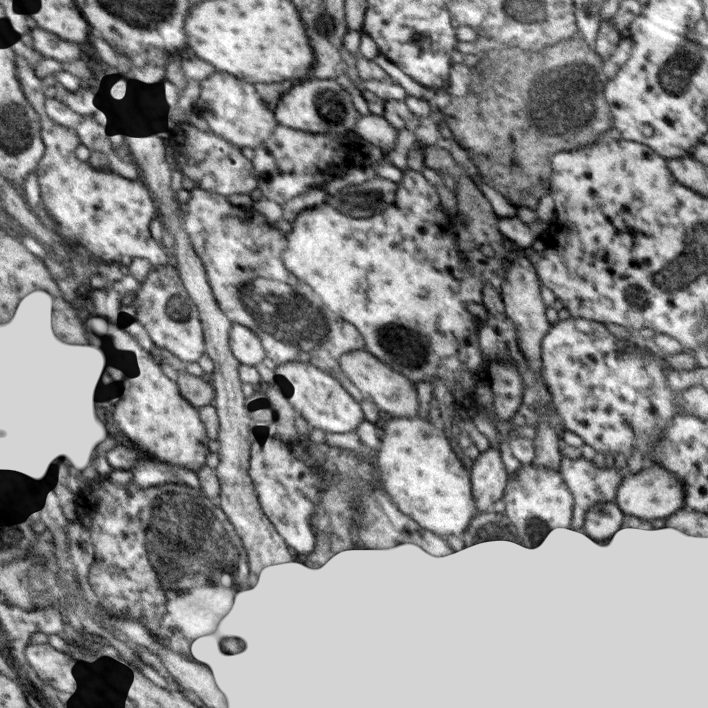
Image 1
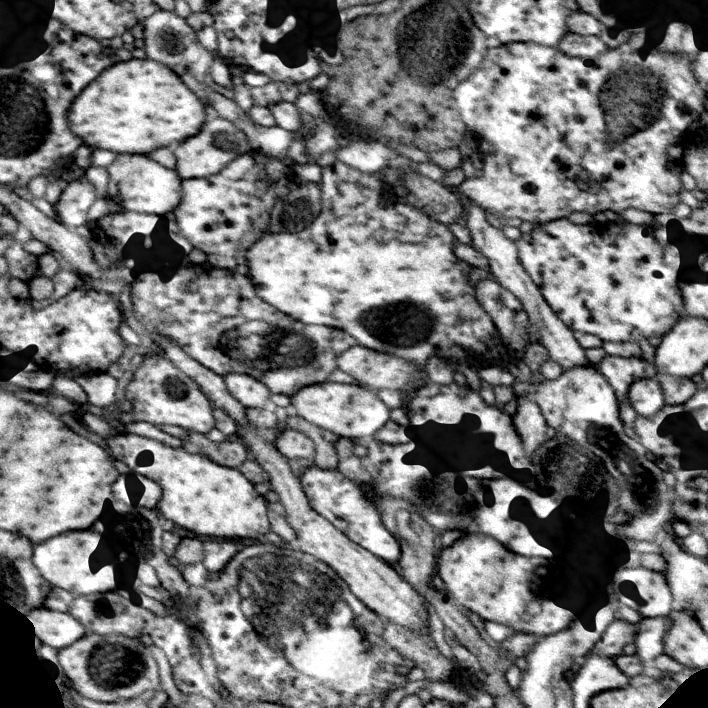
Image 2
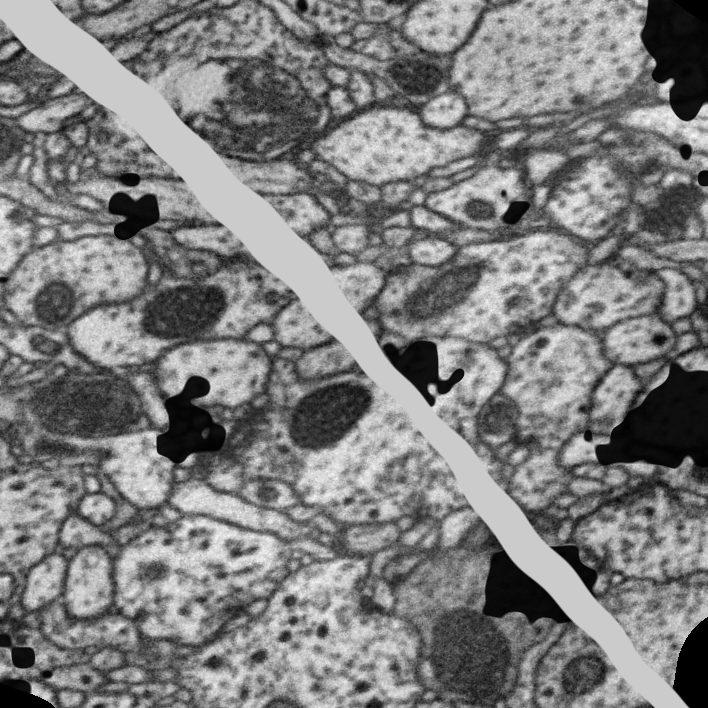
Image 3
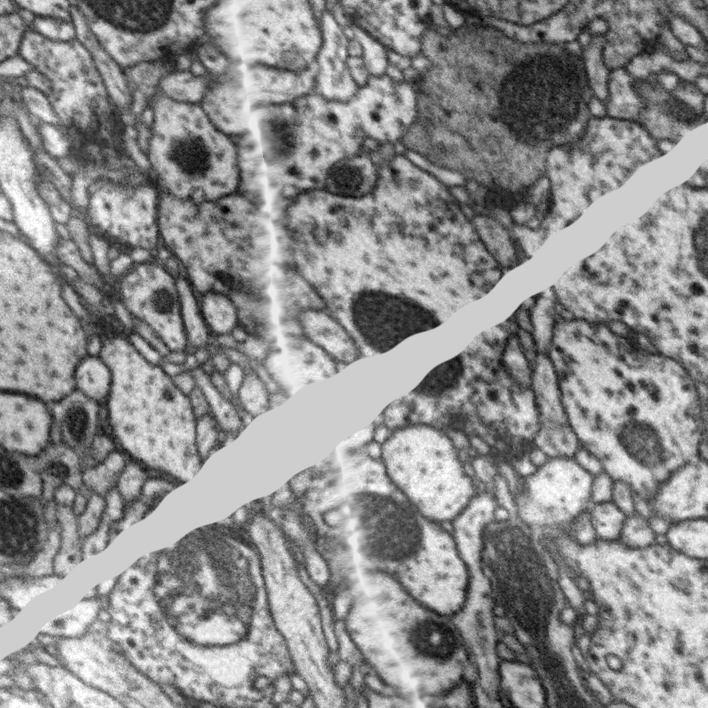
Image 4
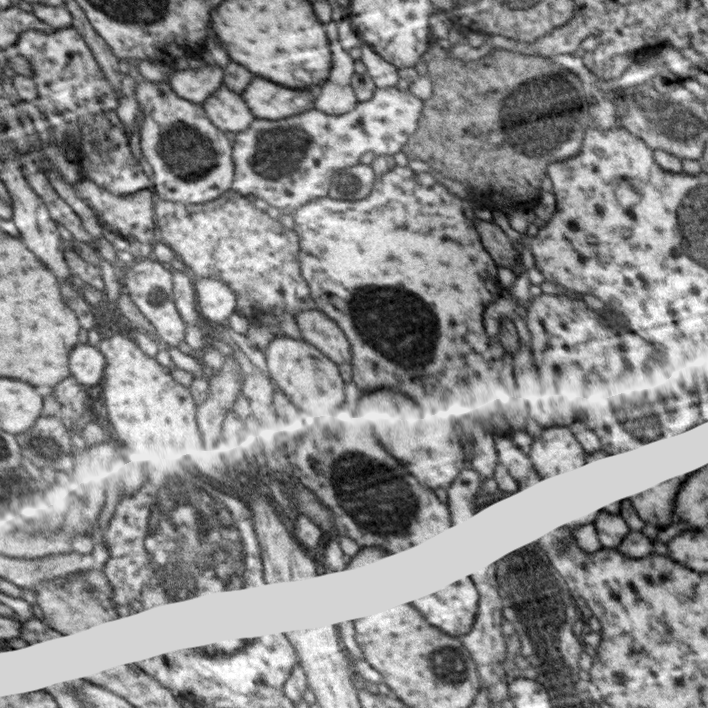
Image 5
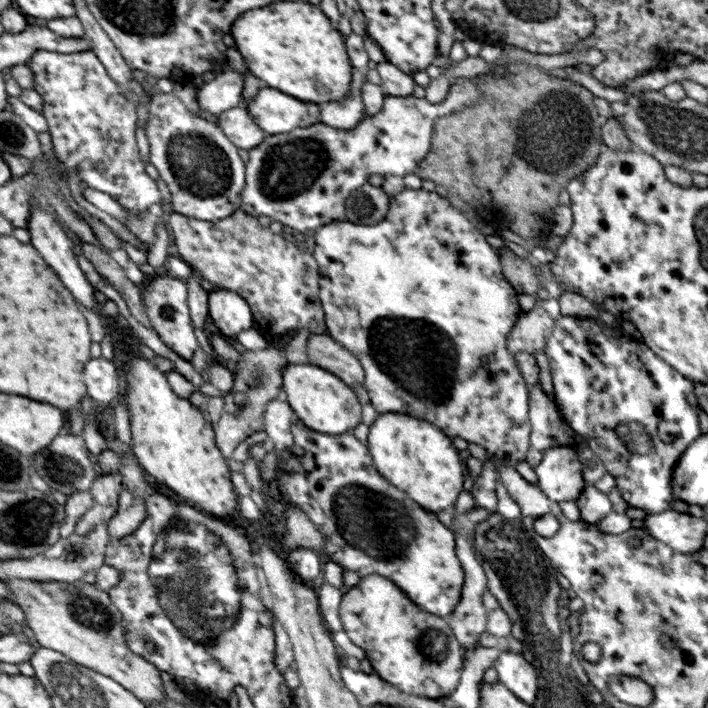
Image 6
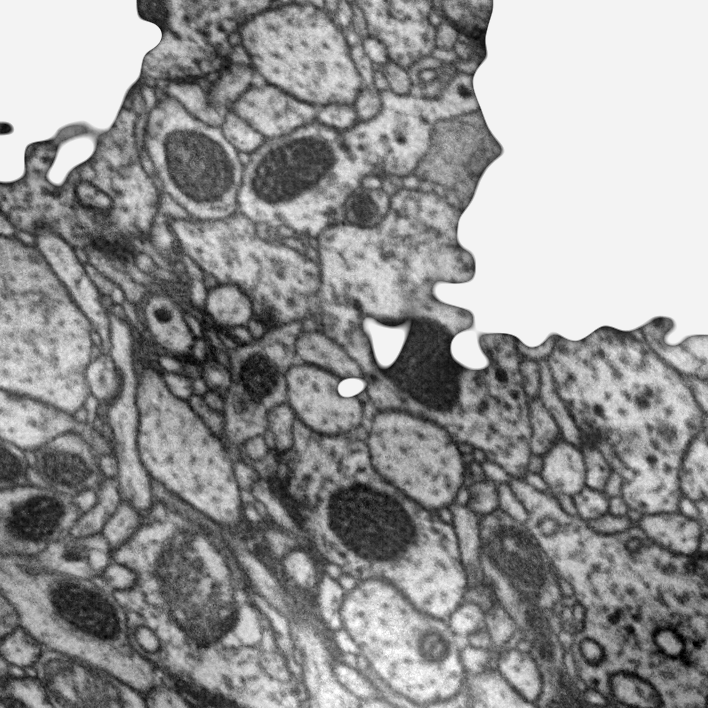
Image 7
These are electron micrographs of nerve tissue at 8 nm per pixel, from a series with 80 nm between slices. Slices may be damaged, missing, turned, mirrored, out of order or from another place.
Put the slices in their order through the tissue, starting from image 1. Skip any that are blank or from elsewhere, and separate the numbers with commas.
1, 2, 3, 4, 5, 6, 7

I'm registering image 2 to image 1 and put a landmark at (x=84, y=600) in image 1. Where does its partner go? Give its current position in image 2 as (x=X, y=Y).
(x=215, y=692)

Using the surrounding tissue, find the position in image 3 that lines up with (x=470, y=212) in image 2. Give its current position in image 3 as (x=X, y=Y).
(x=343, y=546)

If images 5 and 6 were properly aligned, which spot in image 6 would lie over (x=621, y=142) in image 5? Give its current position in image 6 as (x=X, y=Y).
(x=633, y=154)

